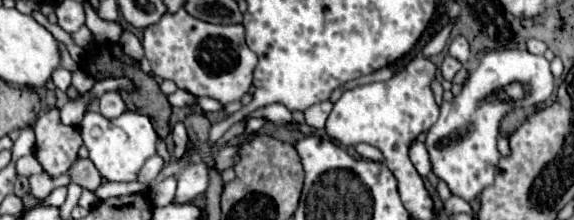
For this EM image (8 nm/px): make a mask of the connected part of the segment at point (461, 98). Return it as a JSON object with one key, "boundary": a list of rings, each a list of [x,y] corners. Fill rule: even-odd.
{"boundary":[[[501,50],[487,52],[477,68],[469,72],[459,96],[453,102],[441,104],[441,114],[437,124],[427,132],[425,146],[431,152],[433,172],[447,182],[451,194],[463,200],[473,200],[493,182],[493,172],[499,160],[497,136],[501,118],[517,106],[537,106],[545,102],[555,90],[555,78],[549,70],[545,56],[535,56],[529,50]],[[517,84],[521,96],[511,98],[509,88]]]}

